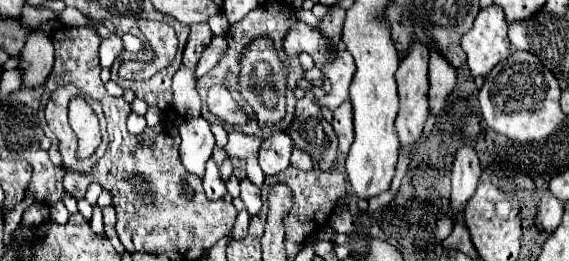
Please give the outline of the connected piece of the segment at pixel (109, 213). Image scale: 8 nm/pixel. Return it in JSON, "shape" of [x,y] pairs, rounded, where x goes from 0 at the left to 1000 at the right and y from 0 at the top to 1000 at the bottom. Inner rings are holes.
{"shape":[[[192,785],[188,801],[181,801],[181,854],[185,854],[185,900],[192,900],[192,923],[202,931],[209,923],[206,893],[202,893],[202,854],[206,854],[206,816],[199,808],[199,793]]]}

